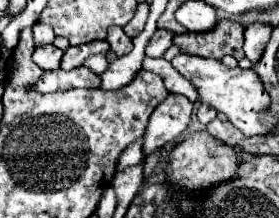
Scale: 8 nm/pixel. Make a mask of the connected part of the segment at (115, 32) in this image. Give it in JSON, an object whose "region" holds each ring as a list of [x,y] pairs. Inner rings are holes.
{"region":[[[110,27],[110,33],[108,33],[106,41],[110,43],[112,51],[118,57],[122,57],[122,55],[126,55],[126,53],[132,51],[132,39],[122,31],[122,27]]]}

